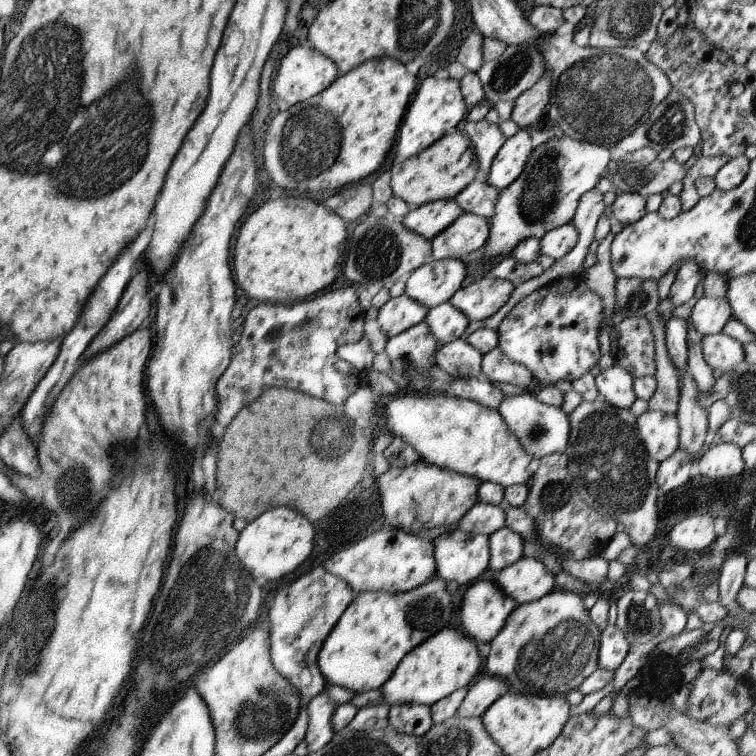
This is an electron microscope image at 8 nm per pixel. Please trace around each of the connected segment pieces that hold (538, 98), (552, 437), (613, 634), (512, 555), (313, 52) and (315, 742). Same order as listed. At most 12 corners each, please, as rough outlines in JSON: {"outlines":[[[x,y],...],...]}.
{"outlines":[[[548,70],[516,98],[510,120],[526,129],[543,118],[552,96]],[[525,390],[497,409],[533,458],[568,450],[562,407]],[[616,625],[601,631],[598,669],[615,671],[629,640]],[[508,527],[488,539],[490,568],[502,570],[524,556],[523,538]],[[313,47],[290,49],[271,91],[295,105],[319,95],[338,67]],[[324,691],[308,704],[308,754],[335,735],[337,705]]]}

